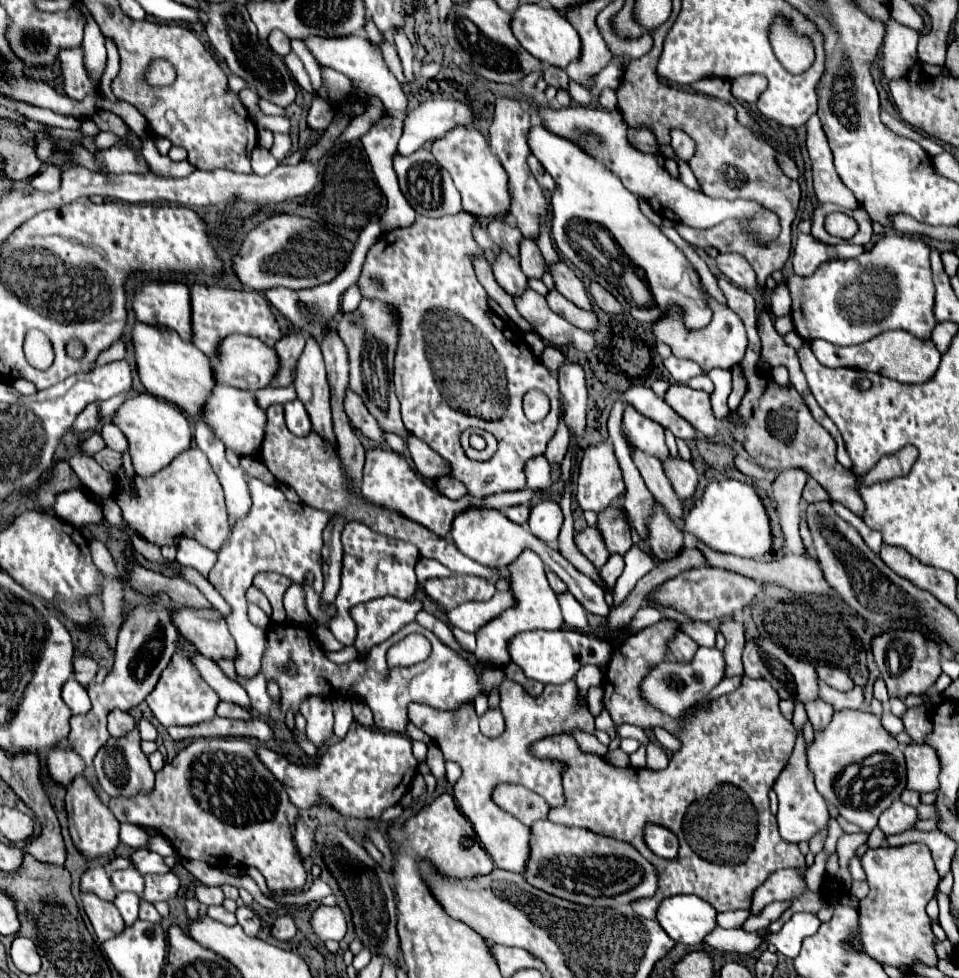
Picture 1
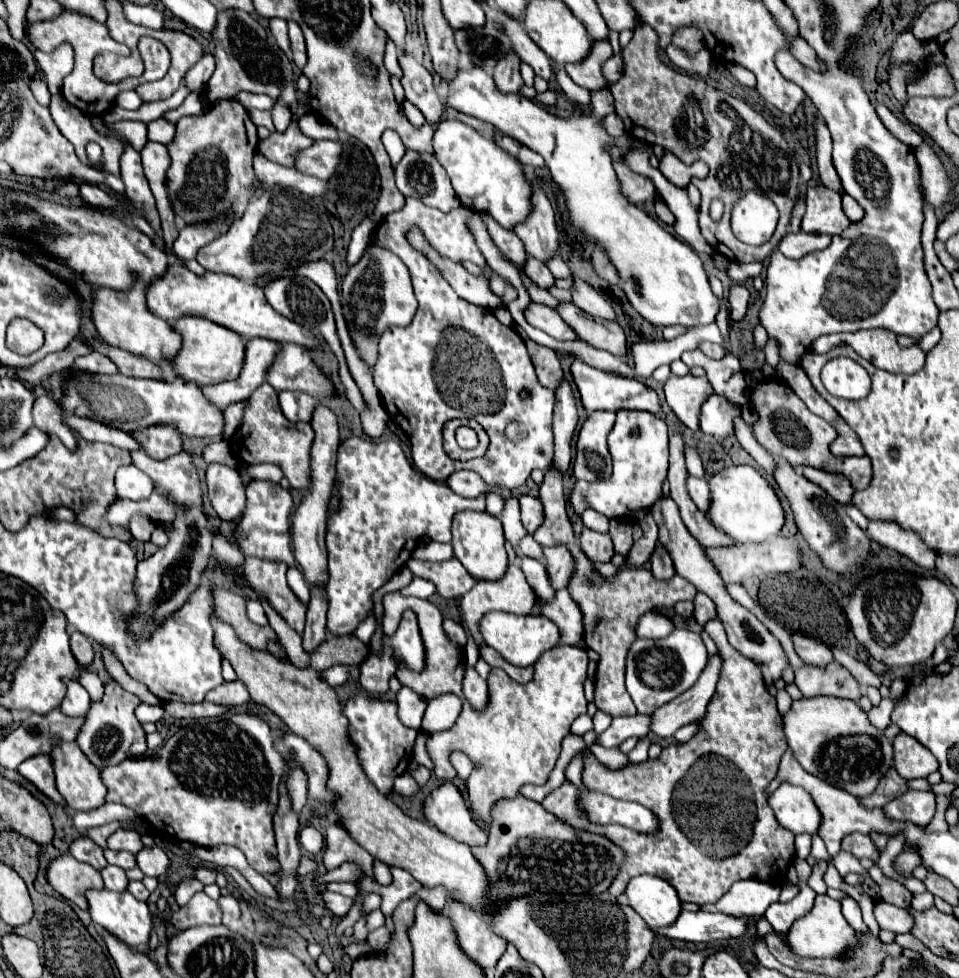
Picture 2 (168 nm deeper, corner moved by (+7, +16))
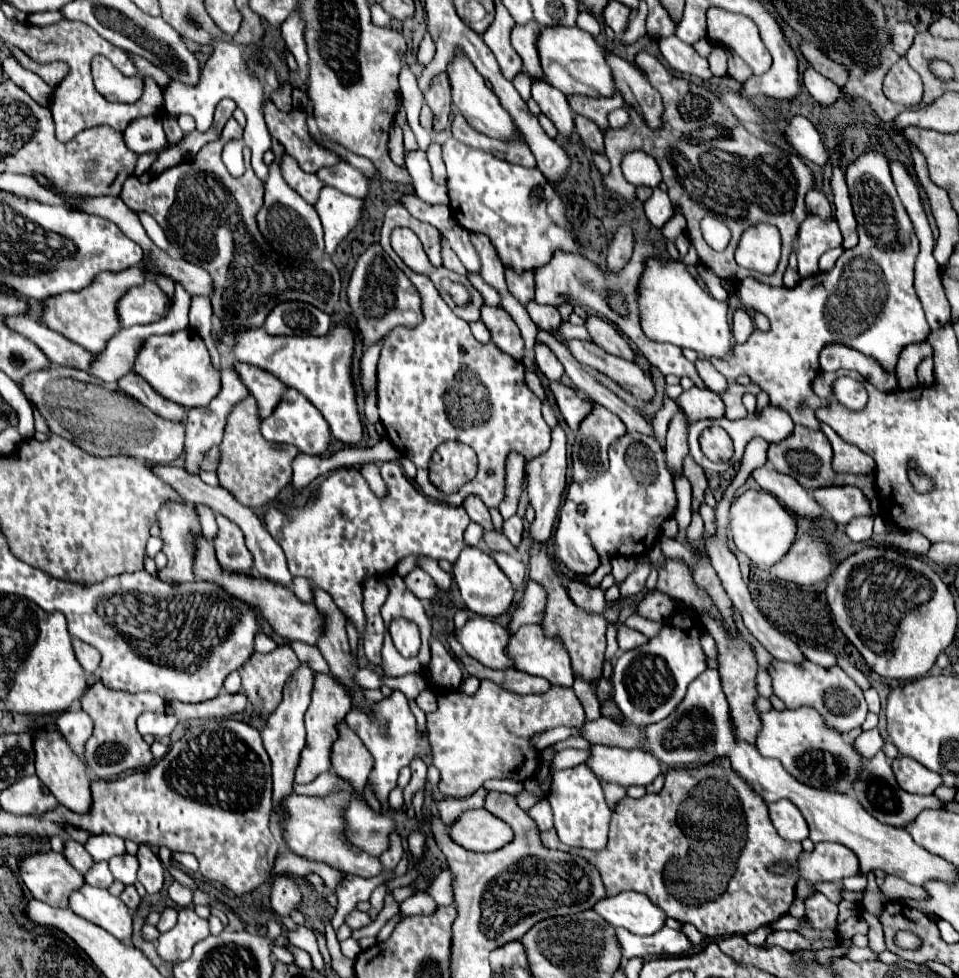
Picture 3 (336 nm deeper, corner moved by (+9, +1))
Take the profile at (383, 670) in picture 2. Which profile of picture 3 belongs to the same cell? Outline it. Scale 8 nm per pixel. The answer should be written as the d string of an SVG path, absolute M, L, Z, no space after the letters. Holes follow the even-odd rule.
M395 619L389 625L389 633L391 633L391 639L393 639L397 651L403 657L413 657L419 651L421 641L419 641L419 629L415 623L411 623L407 619Z

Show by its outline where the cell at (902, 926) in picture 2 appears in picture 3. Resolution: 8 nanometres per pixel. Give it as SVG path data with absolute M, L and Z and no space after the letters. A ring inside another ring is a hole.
M849 917L849 919L845 919L839 927L837 927L837 933L839 933L839 937L843 937L843 939L851 939L853 935L857 935L857 933L867 933L867 923L865 923L865 919L863 917Z

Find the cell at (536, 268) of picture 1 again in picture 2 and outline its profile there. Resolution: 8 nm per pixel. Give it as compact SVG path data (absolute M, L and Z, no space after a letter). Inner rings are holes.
M529 256L529 258L527 258L525 274L527 274L537 286L541 286L541 288L549 288L549 286L555 282L555 278L553 278L553 274L549 272L549 268L547 268L545 264L539 264L539 260L535 260L535 256Z

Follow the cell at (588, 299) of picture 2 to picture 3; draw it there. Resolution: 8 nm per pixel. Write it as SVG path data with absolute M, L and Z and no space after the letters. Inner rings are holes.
M587 317L585 321L585 327L589 329L593 341L603 347L607 353L611 355L617 355L621 359L629 359L629 361L635 361L635 351L631 349L631 345L619 335L619 331L615 329L613 323L607 323L599 317Z

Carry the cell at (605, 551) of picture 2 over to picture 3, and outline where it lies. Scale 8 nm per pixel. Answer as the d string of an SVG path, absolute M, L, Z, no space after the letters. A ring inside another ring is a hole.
M571 579L567 585L567 595L569 599L573 599L573 603L577 607L581 607L587 613L603 613L605 605L605 593L599 587L587 587L583 583L579 583L577 579Z

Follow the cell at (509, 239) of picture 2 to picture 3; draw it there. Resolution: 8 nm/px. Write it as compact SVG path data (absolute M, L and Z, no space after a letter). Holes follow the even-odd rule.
M507 269L505 275L507 275L507 289L509 289L509 293L521 305L527 305L535 297L535 279L533 279L533 273L517 275L513 269Z

